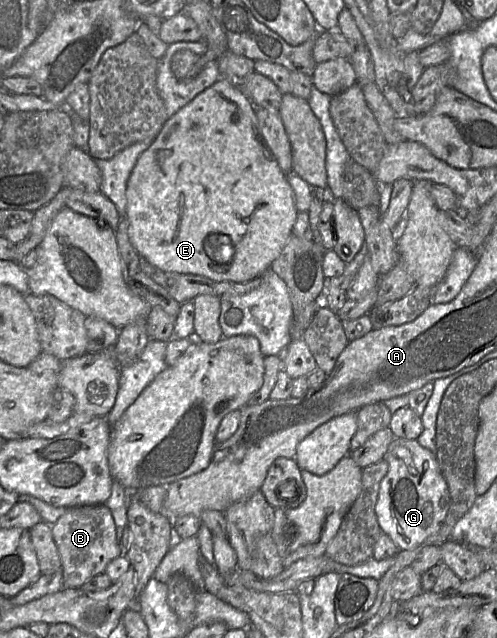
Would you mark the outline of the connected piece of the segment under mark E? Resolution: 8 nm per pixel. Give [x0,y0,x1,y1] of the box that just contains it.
[125,78,297,282]

